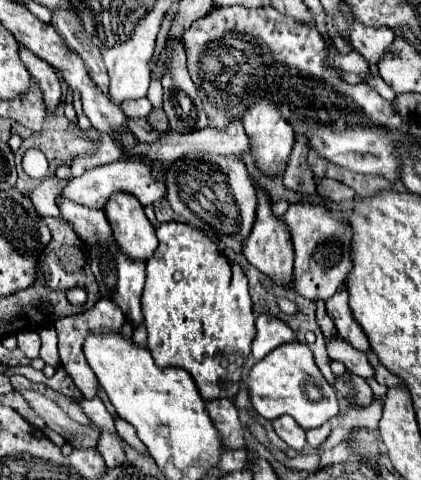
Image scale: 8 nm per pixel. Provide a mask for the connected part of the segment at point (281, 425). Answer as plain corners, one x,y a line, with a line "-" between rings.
278,417
272,425
274,425
276,435
288,447
292,447
296,451
302,451
304,449
304,445
306,445
306,433
304,433
304,429
292,417

